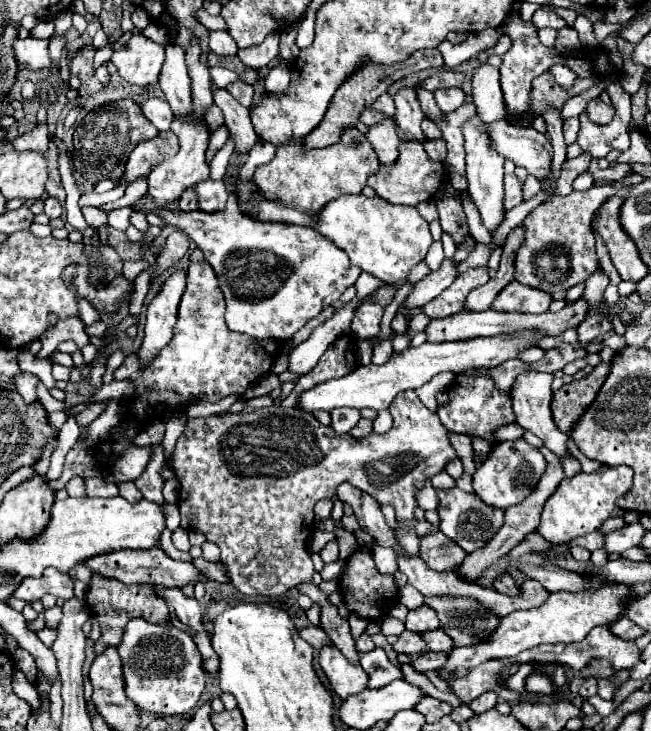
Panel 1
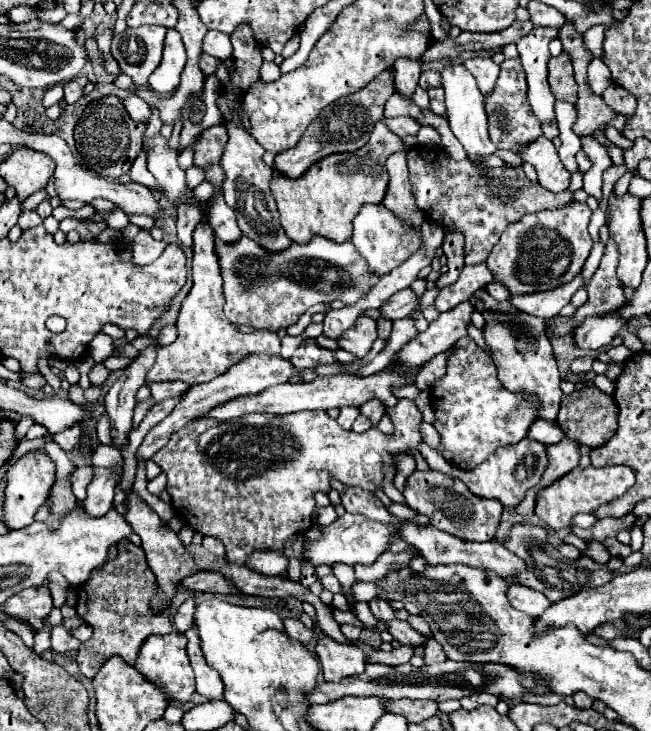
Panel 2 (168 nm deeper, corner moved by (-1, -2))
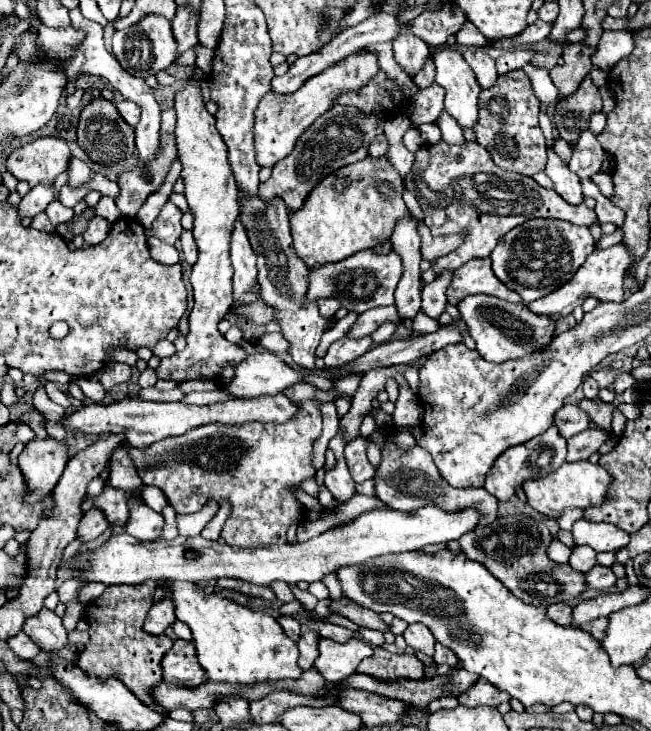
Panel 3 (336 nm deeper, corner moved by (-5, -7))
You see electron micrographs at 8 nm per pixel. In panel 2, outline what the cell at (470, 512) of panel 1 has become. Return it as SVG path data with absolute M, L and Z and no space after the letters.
M416 470L406 482L404 498L410 508L428 516L432 526L436 526L438 530L444 530L460 540L466 540L466 542L488 542L498 530L500 516L504 510L504 506L500 506L500 502L476 498L472 492L466 490L464 482L448 478L446 474L440 474L434 470L426 470L426 472Z

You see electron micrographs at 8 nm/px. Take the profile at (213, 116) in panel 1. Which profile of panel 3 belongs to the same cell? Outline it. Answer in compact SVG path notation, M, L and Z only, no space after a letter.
M196 67L190 83L174 95L174 111L176 111L176 147L182 163L182 181L184 195L194 217L192 235L198 245L198 261L192 267L190 283L194 289L194 307L190 311L190 333L188 345L184 351L174 353L160 361L156 369L158 379L172 381L188 381L188 379L218 379L220 371L230 363L236 367L248 353L228 343L220 331L218 321L232 307L232 265L230 265L230 235L234 223L238 219L238 191L236 181L232 179L232 171L228 167L228 149L224 147L222 135L216 131L216 119L208 113L200 81L206 73Z

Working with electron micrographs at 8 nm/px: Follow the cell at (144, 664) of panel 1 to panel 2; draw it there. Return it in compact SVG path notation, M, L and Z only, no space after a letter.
M170 632L166 636L148 636L144 640L144 644L140 646L138 660L136 660L134 668L146 680L150 680L170 702L186 704L192 700L192 694L196 692L194 672L188 662L188 654L186 654L186 638L180 632Z

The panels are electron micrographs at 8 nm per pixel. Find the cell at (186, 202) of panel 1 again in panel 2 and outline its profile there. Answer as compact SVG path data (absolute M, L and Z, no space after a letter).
M178 206L178 238L184 246L192 246L192 232L198 226L198 222L202 220L200 210L196 210L196 206Z

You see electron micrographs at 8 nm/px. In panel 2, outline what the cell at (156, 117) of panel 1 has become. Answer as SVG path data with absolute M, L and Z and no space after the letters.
M136 94L124 98L124 108L128 110L130 118L136 120L136 122L144 122L146 124L150 120L150 114L152 114L150 106L140 96L136 96Z

